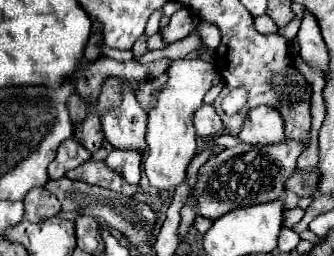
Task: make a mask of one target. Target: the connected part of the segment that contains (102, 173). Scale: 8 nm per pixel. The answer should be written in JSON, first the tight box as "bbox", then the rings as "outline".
{"bbox":[66,161,138,197],"outline":[[[88,161],[88,165],[74,169],[74,171],[68,171],[66,177],[68,179],[82,179],[82,181],[88,181],[92,185],[114,189],[116,193],[130,195],[130,197],[138,193],[136,185],[128,185],[116,171],[108,169],[106,163],[100,163],[100,161]]]}

